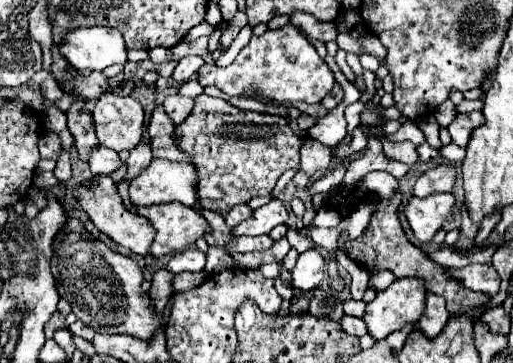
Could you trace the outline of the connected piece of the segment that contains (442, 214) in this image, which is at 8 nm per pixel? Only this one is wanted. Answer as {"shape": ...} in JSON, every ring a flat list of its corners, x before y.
{"shape":[[437,193,425,199,411,197,405,205,405,217,413,229,417,241,427,243,451,219,455,197,451,193]]}

